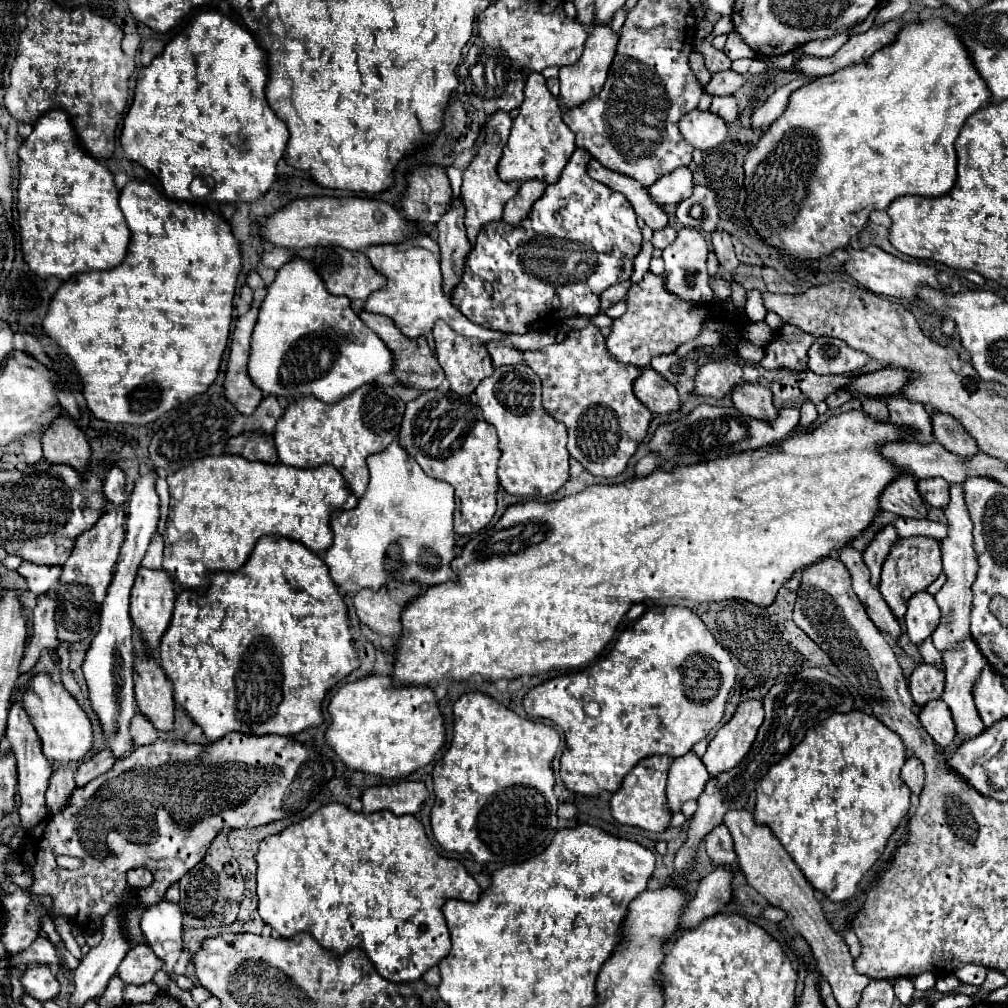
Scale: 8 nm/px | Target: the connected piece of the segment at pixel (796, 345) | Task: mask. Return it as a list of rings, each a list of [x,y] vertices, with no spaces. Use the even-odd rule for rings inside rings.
[[[785,325],[765,347],[765,357],[761,361],[763,369],[789,369],[805,371],[807,369],[807,351],[813,345],[815,337],[793,327]]]

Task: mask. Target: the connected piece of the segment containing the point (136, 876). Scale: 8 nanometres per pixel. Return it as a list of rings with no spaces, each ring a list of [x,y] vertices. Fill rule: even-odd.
[[[137,867],[127,873],[127,885],[133,891],[147,889],[151,883],[153,883],[153,873],[149,873],[149,869],[145,869],[145,867]]]

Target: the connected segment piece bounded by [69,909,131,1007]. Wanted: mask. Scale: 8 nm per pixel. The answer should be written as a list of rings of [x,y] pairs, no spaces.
[[[113,909],[113,913],[109,913],[107,917],[103,917],[103,941],[93,947],[81,961],[81,965],[75,969],[75,991],[71,995],[71,1005],[83,1005],[89,999],[95,999],[97,995],[101,995],[109,983],[109,979],[115,975],[119,963],[123,961],[123,957],[127,955],[127,951],[131,949],[129,941],[125,941],[125,933],[121,933],[121,913],[123,909]]]

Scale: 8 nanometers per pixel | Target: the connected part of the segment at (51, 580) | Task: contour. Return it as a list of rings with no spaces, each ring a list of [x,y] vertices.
[[[23,561],[23,563],[19,565],[17,573],[19,573],[21,577],[25,577],[27,589],[29,589],[35,597],[41,597],[41,595],[45,595],[45,593],[59,581],[61,567],[39,567],[39,565],[33,565],[33,563]]]

